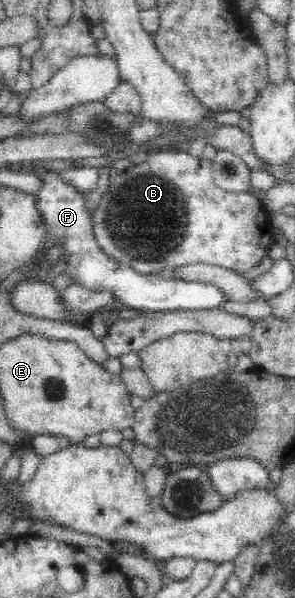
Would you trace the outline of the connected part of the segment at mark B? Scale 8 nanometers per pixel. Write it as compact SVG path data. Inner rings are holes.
M171 150L148 153L148 158L143 163L135 164L124 172L120 172L115 178L110 178L108 188L97 202L92 216L95 235L98 237L99 245L102 246L103 251L122 264L134 267L135 271L141 274L157 274L157 271L165 271L165 269L178 270L186 265L198 263L216 265L243 274L251 267L258 265L265 254L273 253L270 248L270 241L275 219L269 217L263 202L259 201L259 198L253 194L231 193L219 188L212 177L212 162L204 157L193 157L189 152Z

